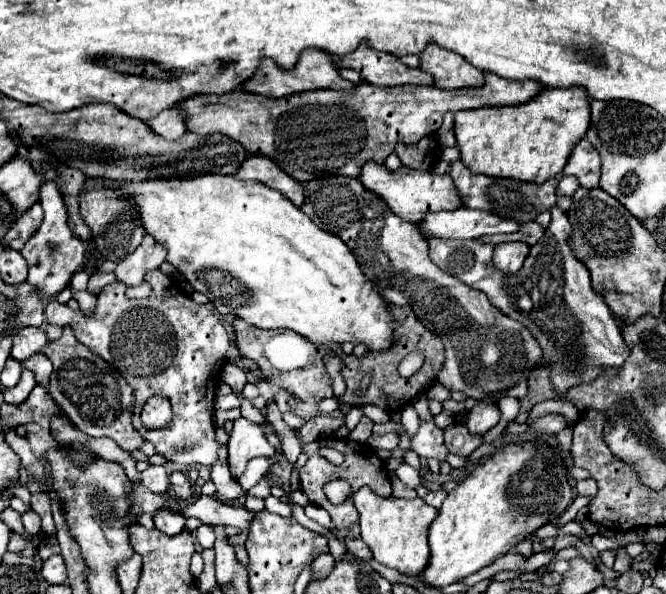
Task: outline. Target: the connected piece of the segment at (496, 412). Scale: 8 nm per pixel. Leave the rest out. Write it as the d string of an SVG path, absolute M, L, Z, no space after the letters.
M479 400L467 416L467 428L471 434L485 434L493 426L497 426L499 418L501 418L501 410L495 402Z

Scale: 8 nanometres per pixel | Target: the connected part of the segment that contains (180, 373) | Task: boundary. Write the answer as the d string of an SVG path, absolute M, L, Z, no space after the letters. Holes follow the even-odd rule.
M153 270L145 280L153 288L149 298L129 300L123 294L123 284L113 282L97 296L97 310L91 316L51 300L45 308L45 318L49 324L73 326L81 344L113 364L113 368L125 376L135 394L133 426L145 440L153 442L157 454L183 466L213 466L217 462L217 452L223 446L215 440L213 402L219 374L225 364L225 352L231 346L227 330L209 304L197 304L180 289L175 289L171 278L163 272ZM155 394L167 396L173 406L171 428L159 432L147 430L139 420L141 404Z

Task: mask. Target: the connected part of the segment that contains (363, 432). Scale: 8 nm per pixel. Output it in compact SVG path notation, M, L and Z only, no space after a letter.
M367 416L361 418L361 422L357 424L357 428L349 434L349 440L355 440L355 442L367 442L367 438L371 436L371 428L373 428L373 420L369 420Z

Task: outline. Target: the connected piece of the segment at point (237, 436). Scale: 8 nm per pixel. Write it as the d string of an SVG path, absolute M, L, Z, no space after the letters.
M243 416L233 422L227 448L229 448L229 468L233 478L237 478L245 470L245 464L251 458L275 454L275 448L267 442L263 428Z

